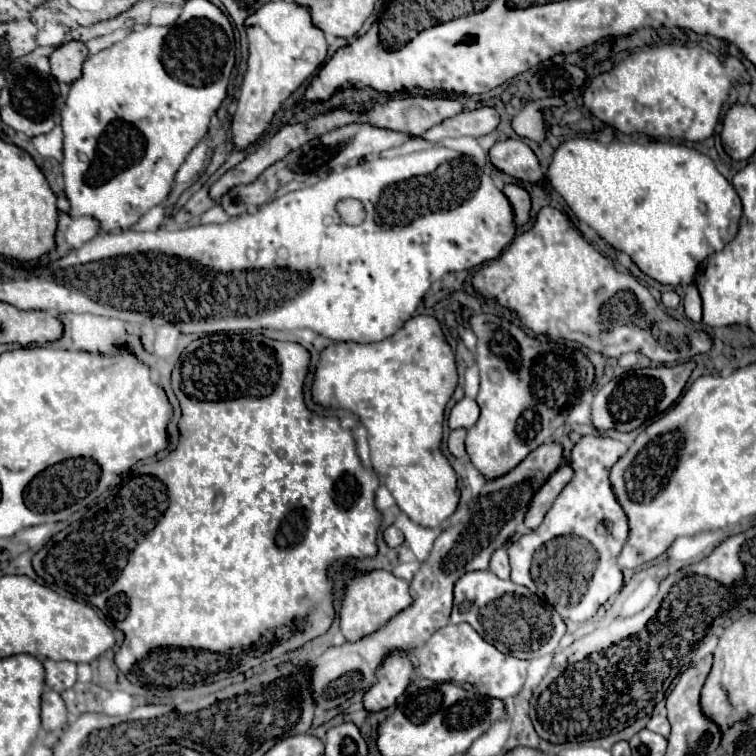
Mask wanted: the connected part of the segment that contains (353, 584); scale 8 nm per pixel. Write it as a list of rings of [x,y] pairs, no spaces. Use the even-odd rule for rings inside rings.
[[[384,569],[354,571],[346,581],[344,599],[340,607],[342,635],[348,641],[358,641],[360,637],[366,637],[368,633],[374,633],[376,629],[380,629],[380,625],[386,625],[390,617],[400,613],[400,609],[406,609],[410,603],[412,603],[412,597],[408,593],[408,583],[404,579],[394,577]]]

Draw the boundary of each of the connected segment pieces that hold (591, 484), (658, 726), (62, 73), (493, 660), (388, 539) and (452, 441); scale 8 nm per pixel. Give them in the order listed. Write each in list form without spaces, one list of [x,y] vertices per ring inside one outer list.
[[[584,435],[572,447],[568,459],[574,475],[556,497],[542,525],[508,545],[512,565],[510,579],[532,589],[536,595],[540,595],[542,589],[546,601],[562,619],[590,619],[598,607],[620,593],[624,585],[618,555],[628,539],[628,519],[614,495],[610,469],[626,451],[628,447],[616,439]]]
[[[652,715],[646,727],[650,731],[654,731],[654,733],[660,733],[662,737],[668,737],[670,735],[670,723],[668,723],[668,719],[664,715]]]
[[[68,41],[56,47],[50,55],[52,77],[58,83],[74,83],[82,77],[82,63],[88,57],[88,49],[80,41]]]
[[[450,623],[442,629],[438,629],[418,651],[418,673],[430,681],[444,683],[444,681],[456,681],[456,683],[470,683],[474,685],[482,695],[496,697],[496,699],[508,699],[514,697],[526,679],[528,661],[516,659],[512,655],[500,653],[494,645],[484,641],[468,623]]]
[[[390,525],[390,527],[384,531],[382,537],[384,537],[384,543],[386,543],[388,547],[398,547],[398,545],[402,545],[402,541],[404,541],[402,531],[396,529],[394,525]]]
[[[454,429],[454,431],[450,431],[448,449],[450,449],[450,453],[452,453],[454,457],[458,457],[458,459],[466,459],[464,439],[466,439],[466,429]]]

